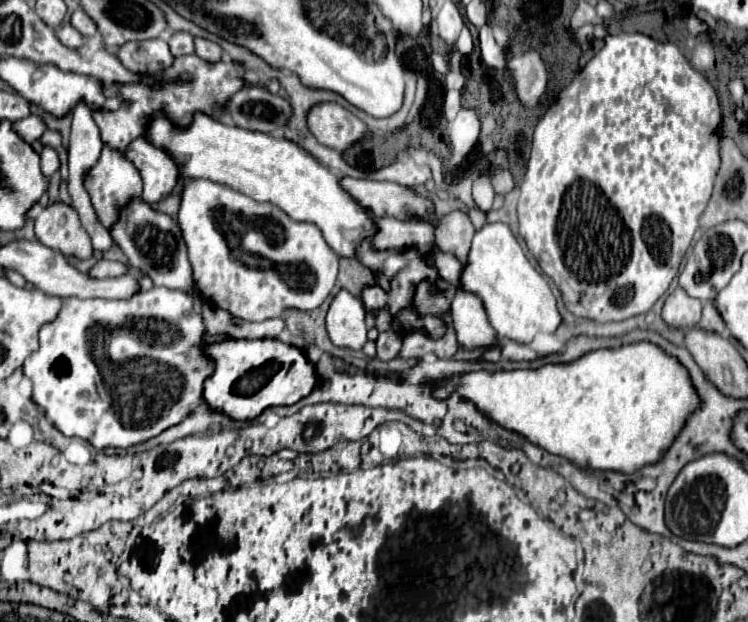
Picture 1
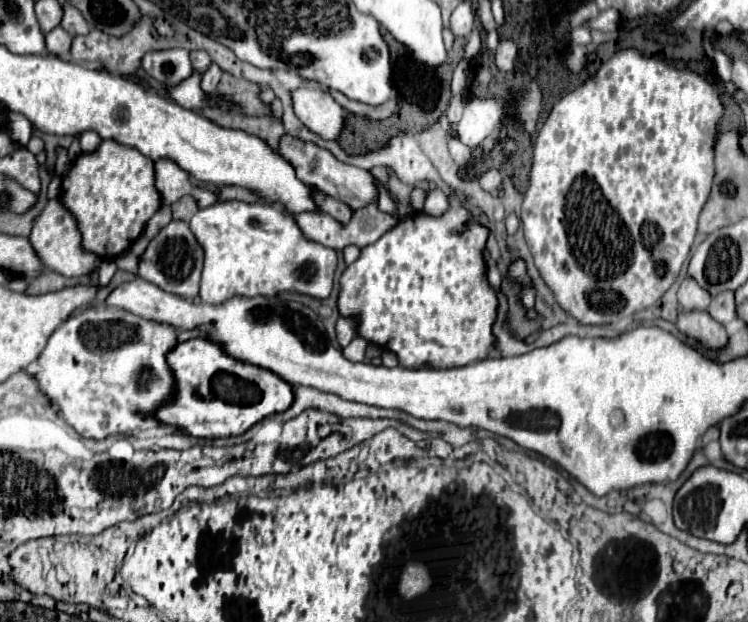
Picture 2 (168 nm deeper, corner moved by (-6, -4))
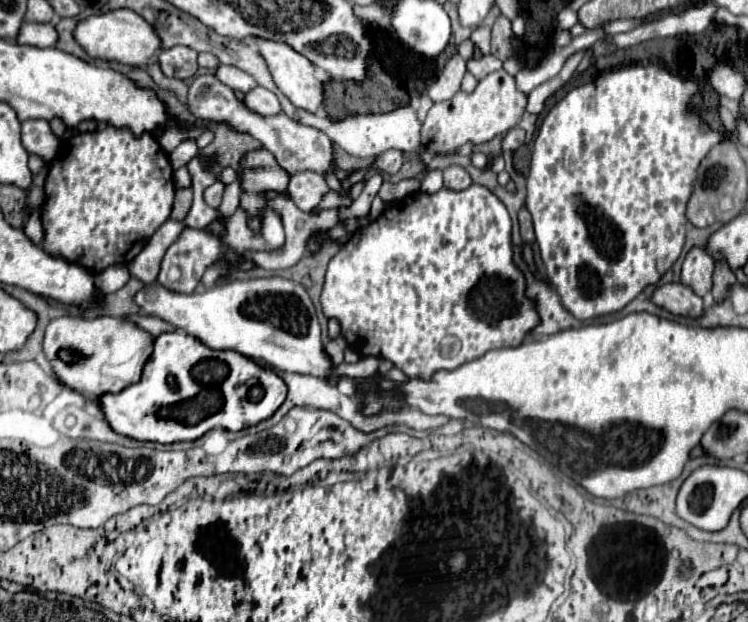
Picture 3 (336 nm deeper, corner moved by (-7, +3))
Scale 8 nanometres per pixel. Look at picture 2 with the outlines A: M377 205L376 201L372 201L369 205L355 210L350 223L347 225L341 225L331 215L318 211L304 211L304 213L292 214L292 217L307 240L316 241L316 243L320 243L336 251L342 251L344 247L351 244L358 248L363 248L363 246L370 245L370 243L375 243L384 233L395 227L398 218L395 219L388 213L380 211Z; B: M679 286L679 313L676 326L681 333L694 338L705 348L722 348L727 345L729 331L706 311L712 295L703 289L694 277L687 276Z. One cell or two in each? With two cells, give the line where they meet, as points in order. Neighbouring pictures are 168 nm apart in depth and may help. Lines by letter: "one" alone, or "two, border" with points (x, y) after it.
A: one
B: two, border (679, 307), (683, 309), (705, 310)

